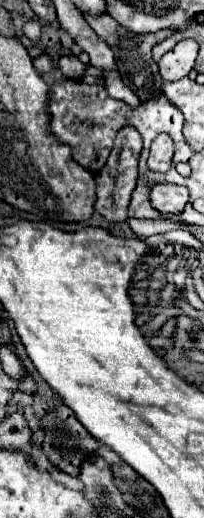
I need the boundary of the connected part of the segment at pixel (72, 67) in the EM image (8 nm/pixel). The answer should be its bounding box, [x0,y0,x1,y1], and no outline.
[58,55,86,77]

